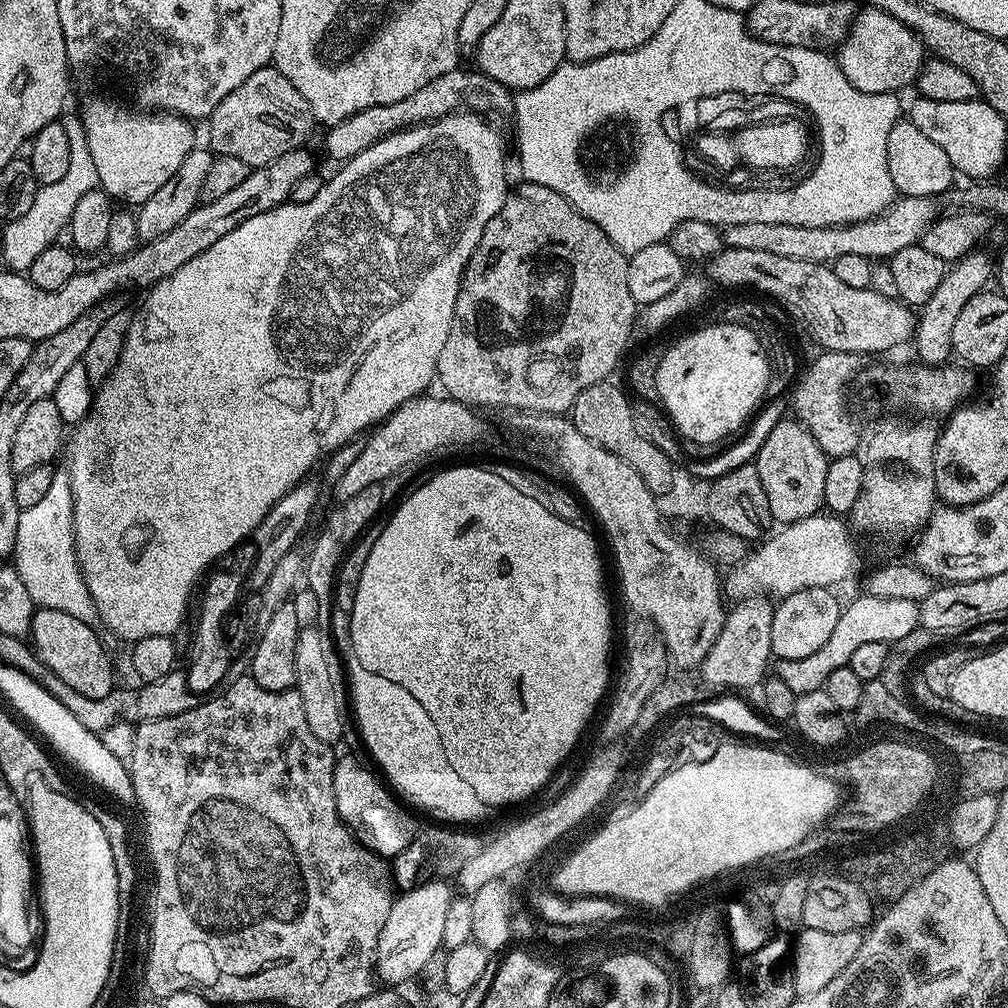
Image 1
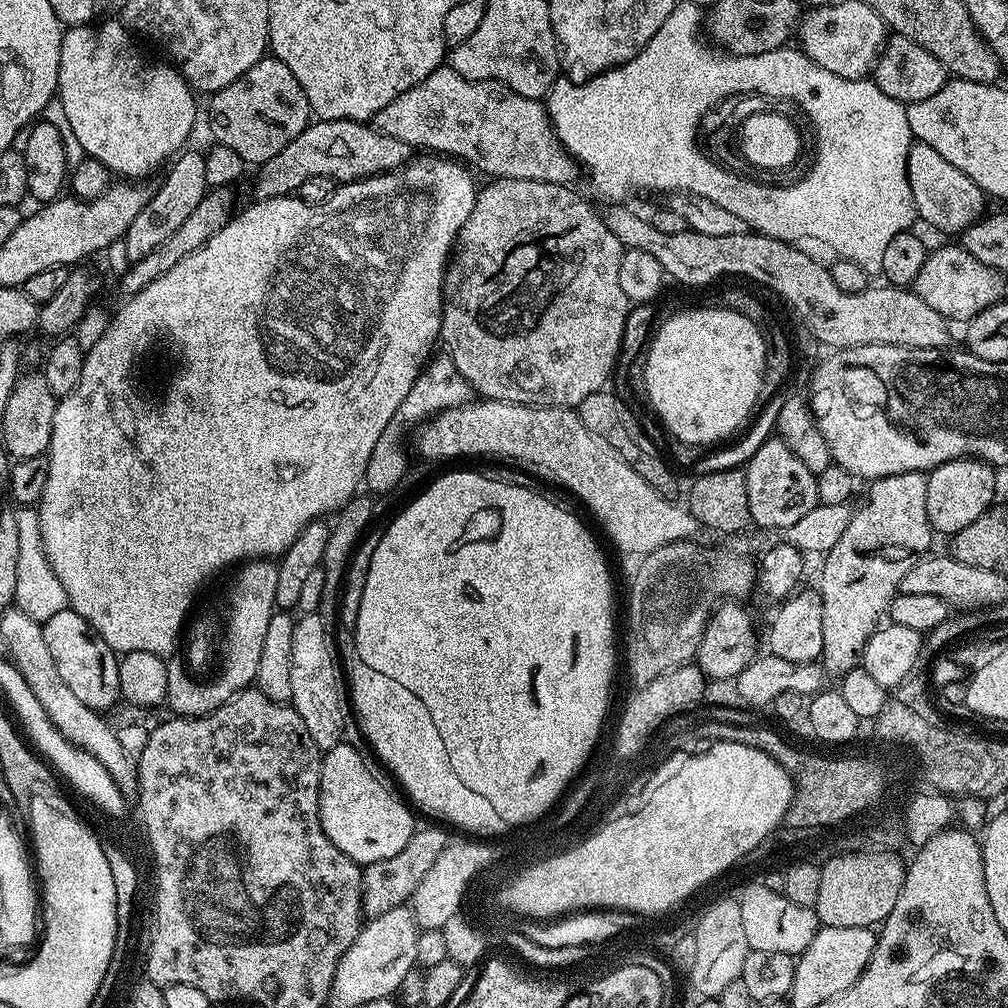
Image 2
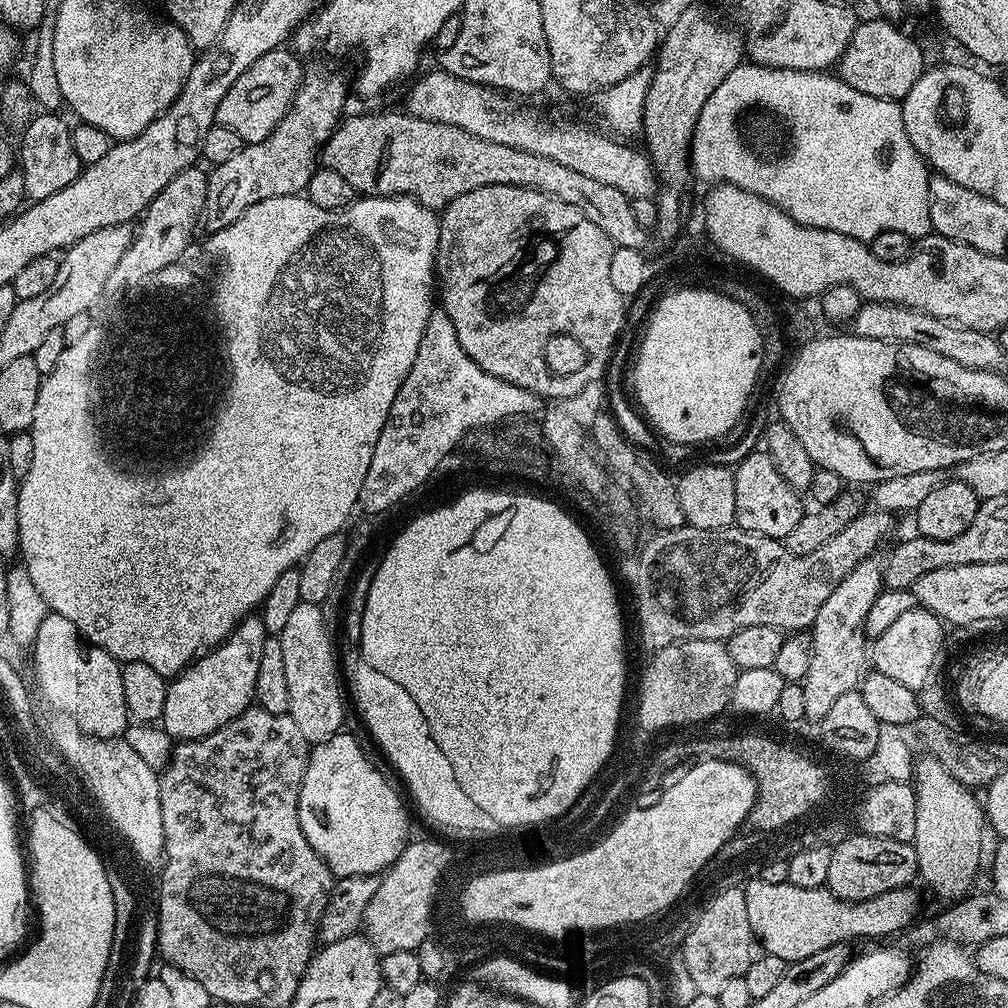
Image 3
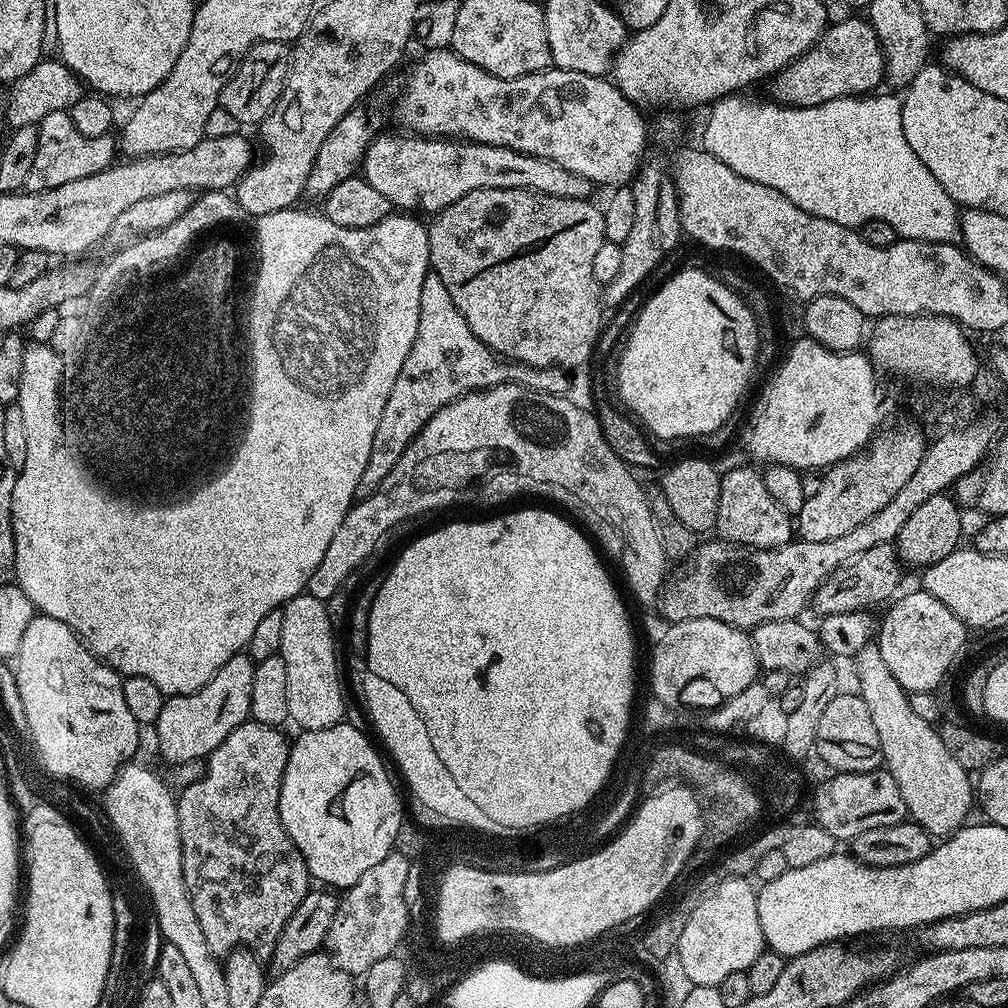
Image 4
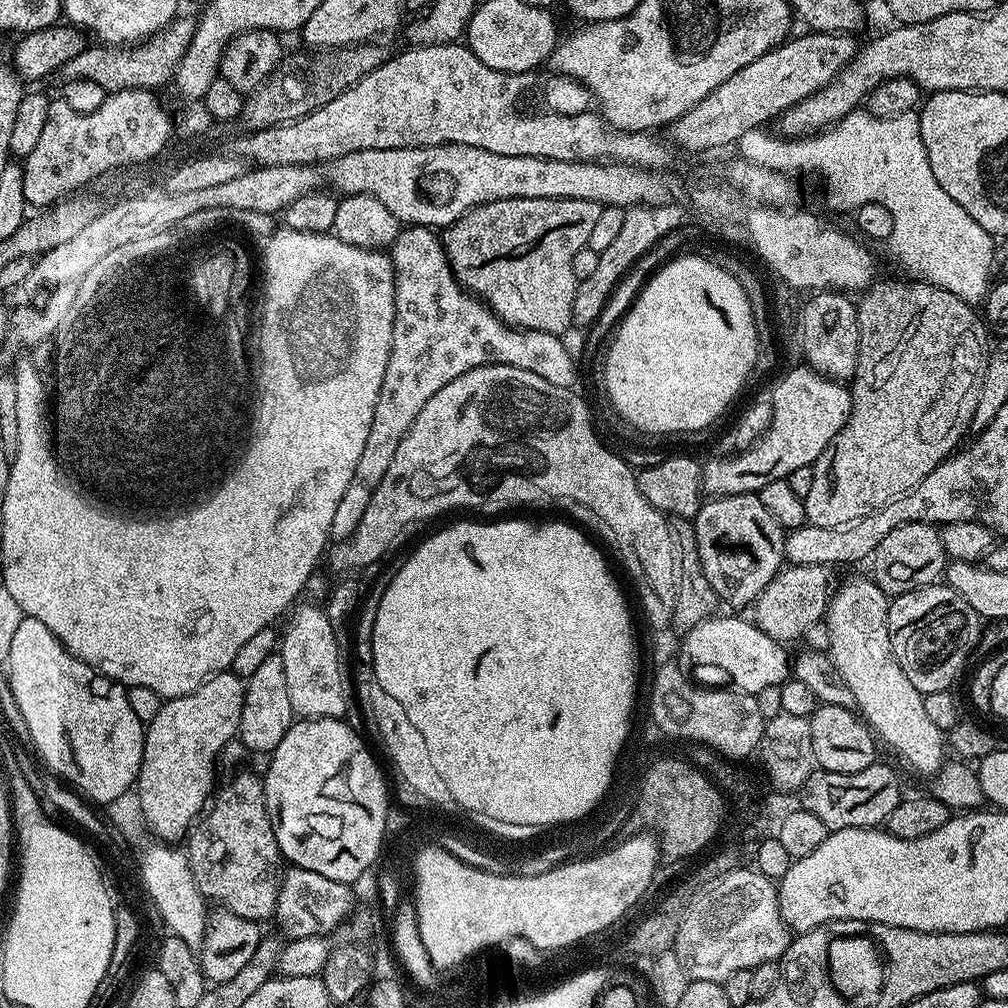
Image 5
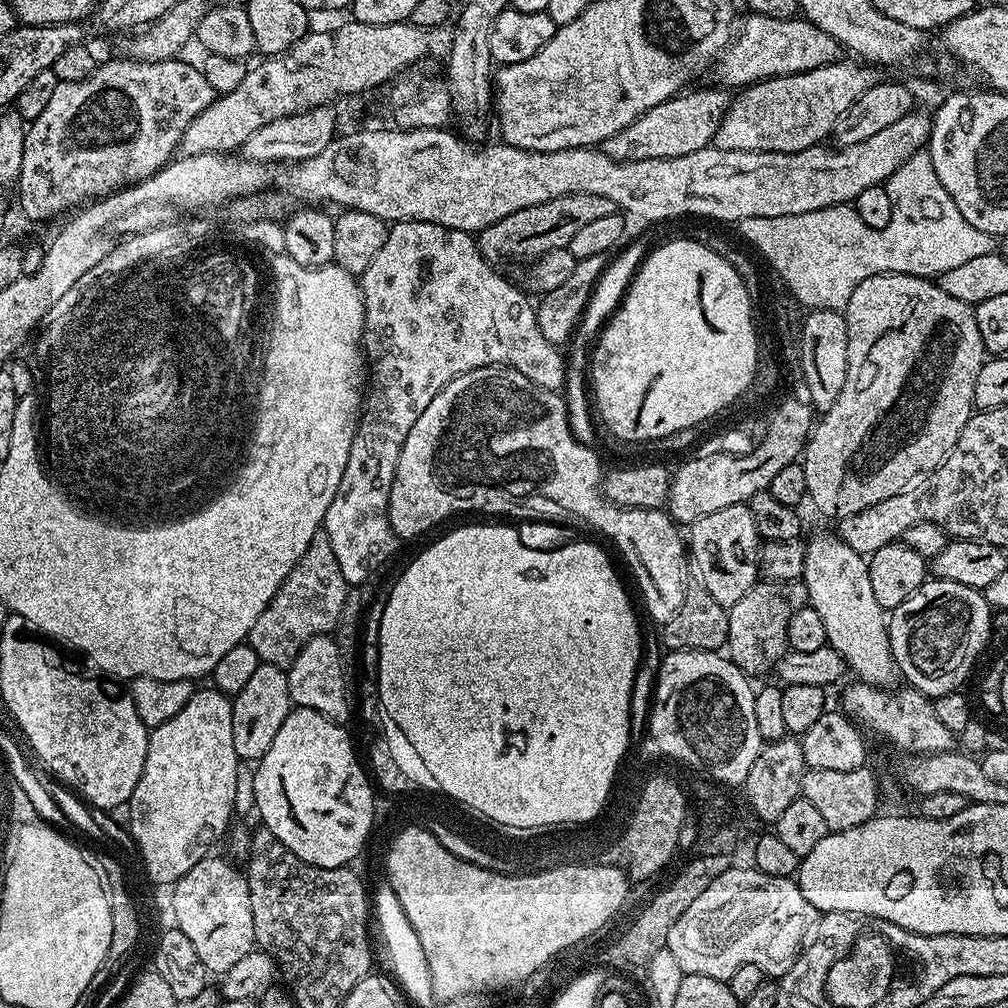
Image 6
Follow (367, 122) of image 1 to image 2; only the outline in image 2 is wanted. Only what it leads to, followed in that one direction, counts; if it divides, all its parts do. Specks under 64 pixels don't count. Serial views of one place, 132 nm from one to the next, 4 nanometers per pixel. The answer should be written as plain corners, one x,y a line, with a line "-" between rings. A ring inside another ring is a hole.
450,66
436,68
425,80
398,94
390,106
378,110
374,126
390,138
406,142
409,149
427,150
432,154
455,158
471,166
477,173
485,172
488,178
522,178
530,182
571,185
578,172
576,161
568,155
548,123
548,109
540,100
526,98
494,80
467,80

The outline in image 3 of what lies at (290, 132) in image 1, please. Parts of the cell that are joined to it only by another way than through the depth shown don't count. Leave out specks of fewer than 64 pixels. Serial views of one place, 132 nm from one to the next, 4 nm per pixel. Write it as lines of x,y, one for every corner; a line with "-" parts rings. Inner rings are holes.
281,46
262,54
262,58
258,58
258,62
247,68
238,82
226,90
222,102
218,102
216,123
226,126
226,130
234,130
234,134
238,134
245,144
265,140
292,107
292,99
296,97
302,79
302,60
295,51
287,52
286,49

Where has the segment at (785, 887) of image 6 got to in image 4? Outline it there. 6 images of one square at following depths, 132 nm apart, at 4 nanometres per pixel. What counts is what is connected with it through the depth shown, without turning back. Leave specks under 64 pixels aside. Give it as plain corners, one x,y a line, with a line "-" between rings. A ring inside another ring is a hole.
748,878
721,880
716,890
710,891
698,902
680,948
686,975
694,986
719,986
726,974
747,972
750,962
766,951
760,939
762,922
758,922
757,889
754,884
752,888
751,883
753,881

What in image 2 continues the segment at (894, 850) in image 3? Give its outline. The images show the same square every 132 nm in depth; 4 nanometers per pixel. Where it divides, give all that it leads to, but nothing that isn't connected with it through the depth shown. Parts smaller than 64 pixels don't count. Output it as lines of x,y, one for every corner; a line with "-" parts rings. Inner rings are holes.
865,850
844,852
825,860
820,869
822,883
814,909
816,919
823,927
862,926
875,929
894,910
898,894
902,894
905,861
900,861
892,850

